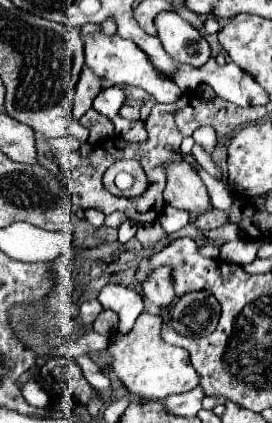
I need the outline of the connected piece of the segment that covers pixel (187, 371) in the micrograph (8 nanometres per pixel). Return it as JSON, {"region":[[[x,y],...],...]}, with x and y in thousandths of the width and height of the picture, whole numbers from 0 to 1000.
{"region":[[[522,742],[500,757],[493,780],[471,794],[426,794],[426,809],[397,818],[412,851],[412,875],[456,903],[471,927],[537,946],[603,946],[632,931],[669,931],[728,913],[728,884],[699,861],[699,837],[676,823],[618,818],[596,804],[603,757],[588,747]]]}

